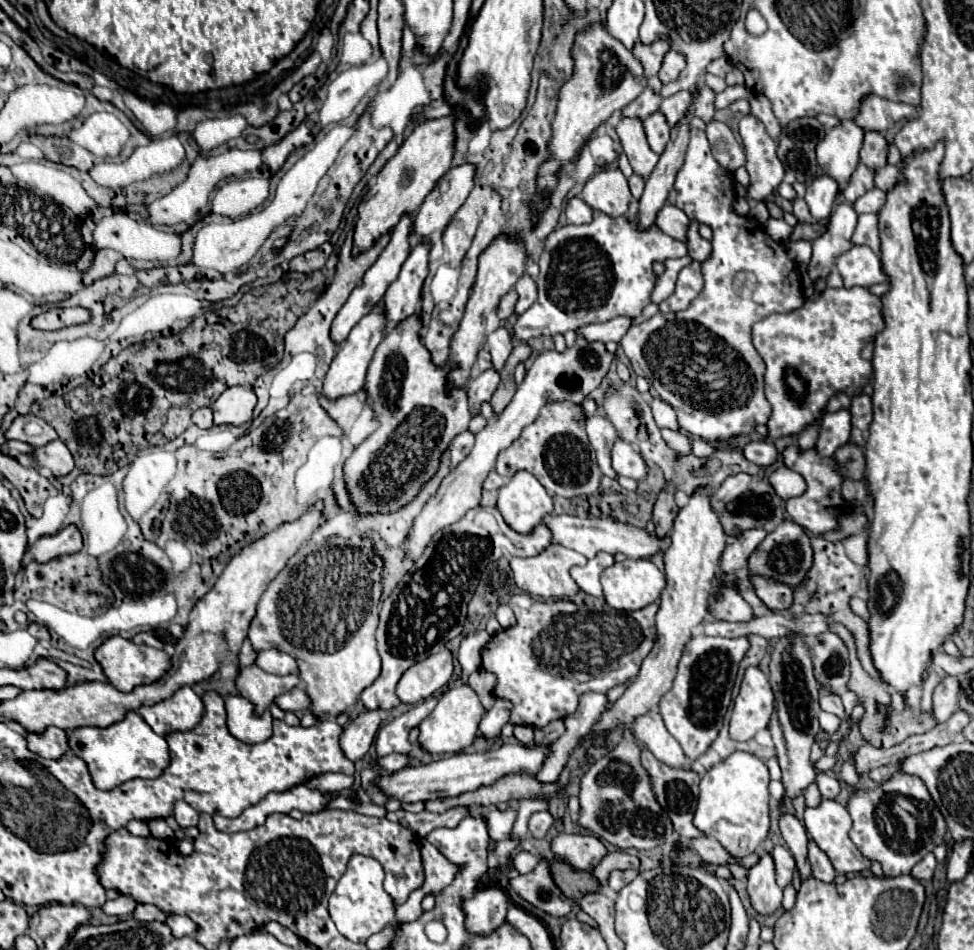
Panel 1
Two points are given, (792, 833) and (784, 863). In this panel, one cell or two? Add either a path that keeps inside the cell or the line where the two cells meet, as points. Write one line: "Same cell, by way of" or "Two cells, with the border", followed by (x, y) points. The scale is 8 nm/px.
Two cells, with the border (786, 846), (789, 848), (789, 851), (791, 851), (793, 857), (795, 858), (797, 864), (797, 875)

